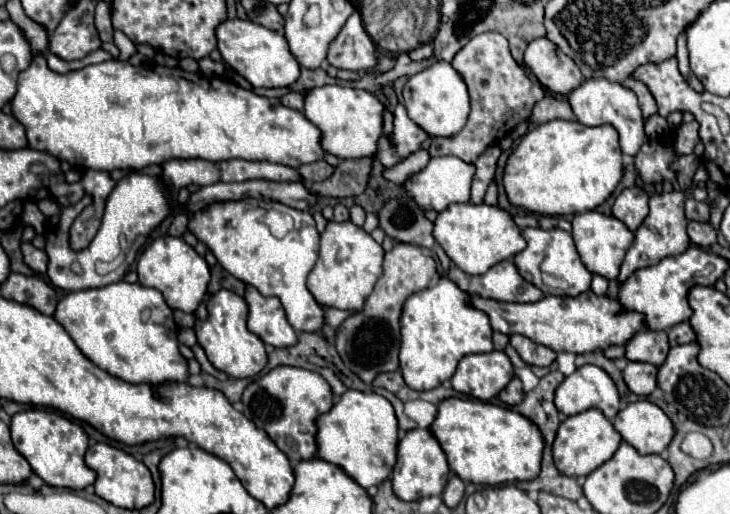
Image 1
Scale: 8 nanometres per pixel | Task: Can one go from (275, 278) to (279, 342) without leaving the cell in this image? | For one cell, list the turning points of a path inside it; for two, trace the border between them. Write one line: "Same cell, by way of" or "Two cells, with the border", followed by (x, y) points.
Two cells, with the border (247, 285), (254, 286), (264, 296), (275, 296), (278, 298), (286, 311), (288, 322), (298, 334)

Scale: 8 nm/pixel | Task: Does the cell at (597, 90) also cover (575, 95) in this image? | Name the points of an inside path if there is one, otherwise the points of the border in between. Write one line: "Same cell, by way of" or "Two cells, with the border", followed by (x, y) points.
Same cell, by way of (586, 93)

